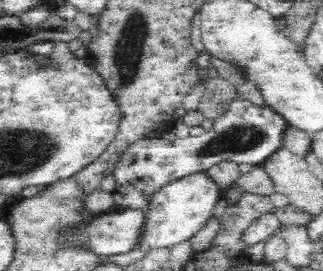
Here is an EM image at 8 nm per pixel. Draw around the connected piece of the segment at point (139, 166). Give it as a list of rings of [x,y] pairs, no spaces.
[[[237,94],[227,102],[226,110],[219,114],[214,120],[214,128],[199,136],[188,136],[187,138],[176,138],[173,142],[162,138],[143,139],[134,142],[120,160],[114,166],[112,174],[115,180],[114,209],[116,210],[142,210],[146,211],[150,198],[161,190],[163,186],[170,184],[184,176],[205,172],[211,166],[220,162],[235,162],[236,164],[262,165],[274,152],[283,146],[285,131],[289,128],[286,120],[266,103],[252,103],[244,96]]]

